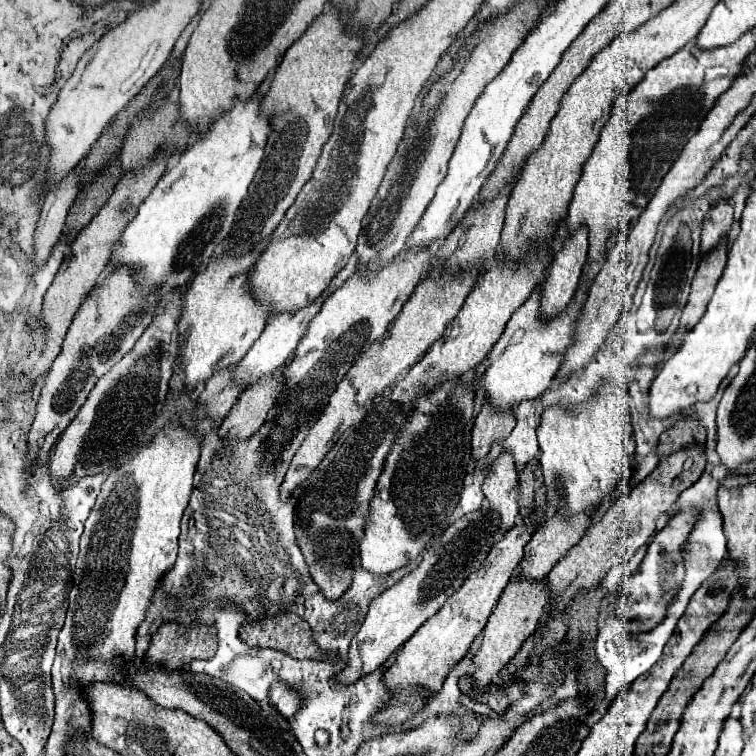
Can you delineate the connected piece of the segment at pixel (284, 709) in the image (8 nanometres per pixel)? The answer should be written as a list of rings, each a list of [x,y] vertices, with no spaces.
[[[273,683],[269,689],[269,699],[271,705],[285,717],[291,719],[297,711],[297,707],[301,707],[301,695],[297,695],[297,691],[293,691],[293,687],[289,687],[287,683]]]

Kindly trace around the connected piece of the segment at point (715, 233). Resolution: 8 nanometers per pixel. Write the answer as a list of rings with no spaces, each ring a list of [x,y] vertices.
[[[719,199],[711,205],[703,219],[703,231],[701,231],[701,253],[711,251],[721,243],[725,235],[729,235],[733,223],[733,205],[729,199]]]

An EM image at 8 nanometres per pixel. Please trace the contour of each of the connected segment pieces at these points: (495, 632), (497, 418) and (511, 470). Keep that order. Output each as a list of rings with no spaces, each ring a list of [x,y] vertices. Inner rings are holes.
[[[515,571],[513,579],[507,583],[505,591],[501,593],[501,599],[497,601],[497,607],[493,609],[493,613],[485,625],[481,645],[475,653],[477,671],[471,677],[475,681],[477,691],[483,691],[491,683],[491,679],[511,661],[511,657],[515,657],[521,643],[535,631],[541,615],[545,613],[545,607],[549,605],[547,579],[541,579],[541,583],[525,583],[525,579],[517,579],[517,575],[521,575],[521,573]]]
[[[489,403],[481,405],[473,427],[473,457],[483,459],[493,441],[503,441],[515,427],[513,411],[493,411]]]
[[[501,451],[501,455],[487,465],[487,477],[483,481],[483,493],[493,511],[501,517],[501,531],[509,531],[519,515],[517,507],[517,467],[513,455],[509,451]]]

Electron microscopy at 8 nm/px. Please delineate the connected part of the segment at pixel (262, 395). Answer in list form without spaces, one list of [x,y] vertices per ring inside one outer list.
[[[285,365],[277,367],[273,375],[265,375],[265,379],[259,379],[257,383],[249,385],[249,389],[245,389],[239,395],[239,401],[233,405],[229,415],[223,419],[219,427],[219,435],[227,435],[229,439],[233,437],[247,439],[265,423],[267,411],[277,401],[277,391],[281,391],[283,369]]]

